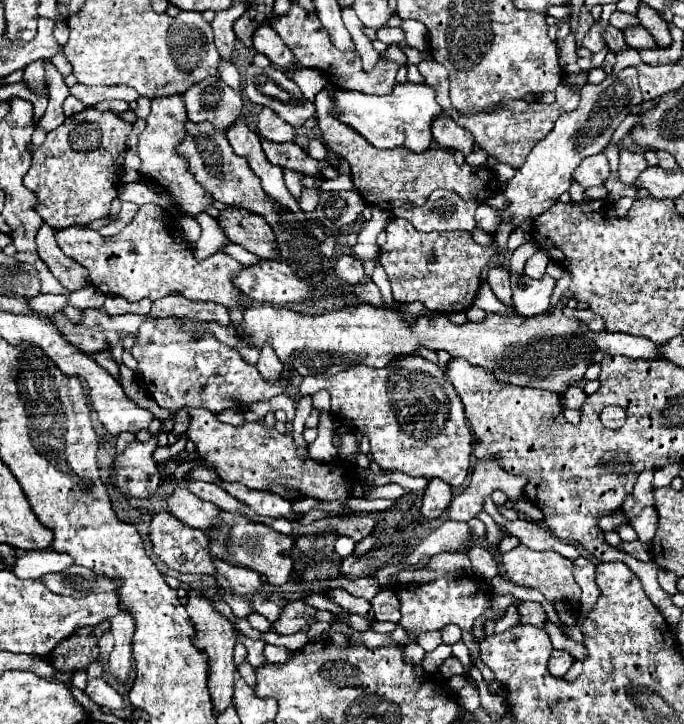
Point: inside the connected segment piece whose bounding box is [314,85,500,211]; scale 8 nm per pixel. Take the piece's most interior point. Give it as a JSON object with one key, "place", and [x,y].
{"place":[387,179]}

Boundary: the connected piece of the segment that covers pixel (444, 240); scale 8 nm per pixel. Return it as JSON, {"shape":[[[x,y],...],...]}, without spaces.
{"shape":[[[390,219],[386,223],[388,243],[382,247],[380,265],[386,269],[392,297],[398,303],[420,301],[436,313],[468,311],[474,305],[480,287],[480,273],[498,251],[496,241],[488,247],[478,245],[468,231],[420,233],[404,219]]]}

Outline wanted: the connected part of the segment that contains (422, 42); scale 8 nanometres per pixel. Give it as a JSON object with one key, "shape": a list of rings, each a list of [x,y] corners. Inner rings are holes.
{"shape":[[[402,21],[400,29],[404,31],[406,43],[418,51],[426,51],[428,49],[428,29],[422,27],[422,23],[418,21]]]}

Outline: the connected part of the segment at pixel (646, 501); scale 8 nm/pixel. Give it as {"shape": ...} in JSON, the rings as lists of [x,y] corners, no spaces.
{"shape":[[[642,471],[636,479],[632,495],[628,495],[628,499],[622,503],[624,515],[636,529],[638,539],[644,543],[652,541],[658,527],[658,511],[654,507],[652,477],[654,477],[654,471]]]}

